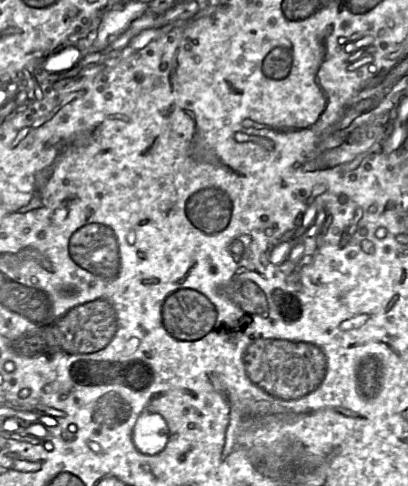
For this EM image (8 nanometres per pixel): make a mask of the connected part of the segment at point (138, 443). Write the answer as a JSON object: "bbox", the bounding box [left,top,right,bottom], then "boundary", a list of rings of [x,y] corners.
{"bbox":[132,416,168,455],"boundary":[[[149,416],[140,417],[132,430],[132,440],[136,448],[149,455],[159,453],[168,442],[168,436],[168,425],[152,422]]]}

